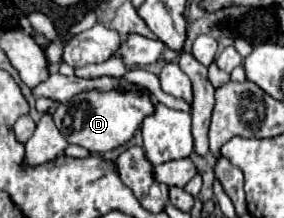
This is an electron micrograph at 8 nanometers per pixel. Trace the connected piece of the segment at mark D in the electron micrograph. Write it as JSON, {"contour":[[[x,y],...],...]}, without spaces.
{"contour":[[[121,79],[119,89],[109,89],[109,91],[93,89],[77,93],[71,101],[59,105],[59,109],[53,113],[53,119],[57,129],[69,143],[85,147],[93,153],[105,153],[121,145],[127,145],[133,139],[135,131],[141,127],[143,119],[153,111],[155,105],[147,97],[147,93],[137,91],[133,83]]]}

